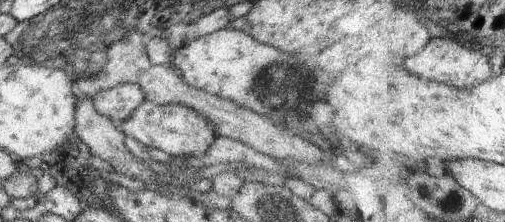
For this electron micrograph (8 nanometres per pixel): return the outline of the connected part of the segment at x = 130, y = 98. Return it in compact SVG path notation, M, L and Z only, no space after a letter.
M122 83L112 89L98 92L91 101L98 114L118 126L132 118L134 110L146 102L146 96L136 83Z

